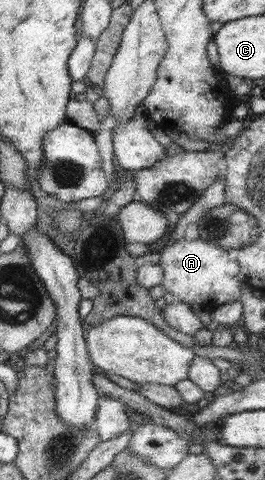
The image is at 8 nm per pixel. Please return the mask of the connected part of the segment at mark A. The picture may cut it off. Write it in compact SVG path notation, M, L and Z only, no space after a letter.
M185 238L176 241L171 246L165 246L161 253L160 266L163 268L163 281L160 283L165 291L171 293L176 301L193 306L195 302L215 303L223 305L240 299L239 283L245 282L245 274L241 275L237 260L231 261L219 245L213 241L203 239L187 240Z

